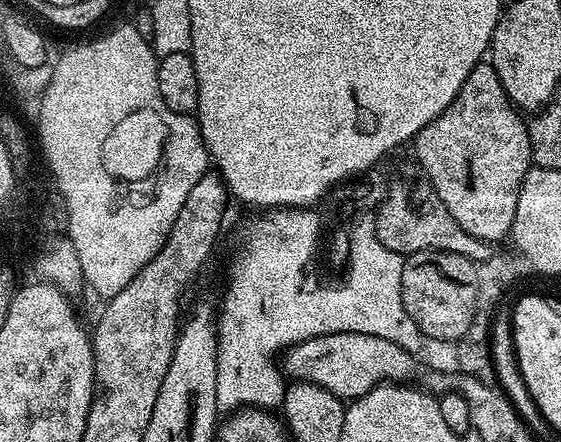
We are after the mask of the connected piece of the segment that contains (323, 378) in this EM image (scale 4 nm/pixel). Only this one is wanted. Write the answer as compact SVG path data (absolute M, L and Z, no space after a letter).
M322 333L286 350L288 378L302 379L328 389L340 399L364 397L370 389L384 383L411 383L419 373L412 354L398 341L360 333Z

